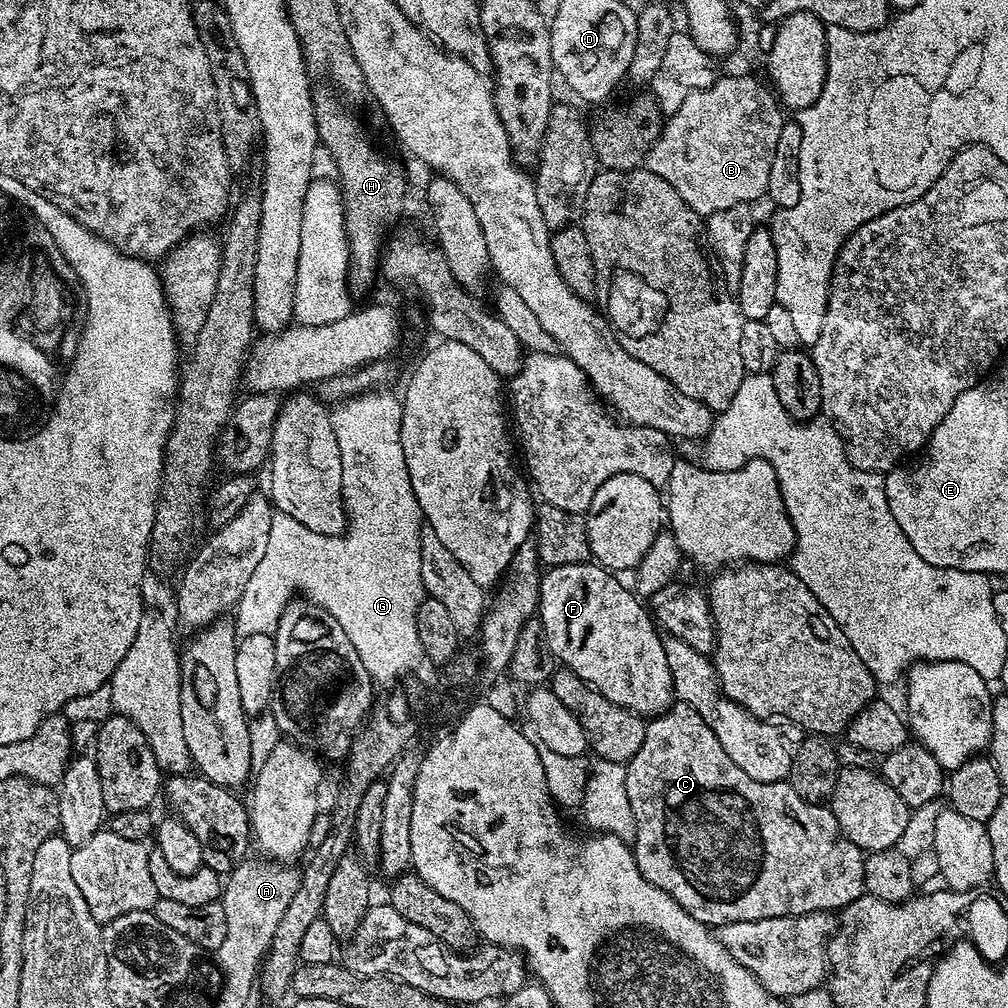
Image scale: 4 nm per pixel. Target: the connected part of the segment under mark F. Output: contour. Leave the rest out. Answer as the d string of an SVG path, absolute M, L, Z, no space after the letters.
M585 562L583 564L571 564L570 566L558 566L557 568L548 568L540 577L540 604L538 611L538 619L546 642L550 646L553 656L563 667L569 668L574 674L578 674L578 678L584 683L589 684L596 691L601 692L606 698L610 698L610 702L614 702L618 706L628 709L629 712L636 713L641 718L651 718L659 716L665 712L667 708L671 708L674 703L674 693L672 690L672 679L670 678L670 664L666 662L666 652L664 650L664 640L658 631L658 625L652 619L651 611L623 584L623 579L617 578L607 568L603 568L601 564L595 562Z

